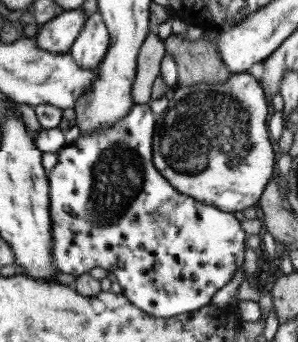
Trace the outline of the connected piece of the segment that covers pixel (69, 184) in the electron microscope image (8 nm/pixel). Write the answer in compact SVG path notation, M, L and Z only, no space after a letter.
M149 103L142 104L142 105L134 105L132 106L132 110L122 118L122 120L118 120L116 124L110 124L108 128L100 128L100 130L90 130L88 134L80 135L72 144L65 145L64 147L58 150L58 162L52 168L52 170L47 175L48 182L50 183L50 219L52 219L52 260L53 264L57 267L57 270L62 273L71 274L74 276L82 275L85 273L90 273L93 268L104 268L104 270L109 271L109 273L114 274L116 276L116 281L120 283L122 286L123 296L131 303L134 304L139 310L146 312L148 315L156 318L170 318L176 317L178 315L182 315L185 313L190 313L204 306L207 306L211 301L212 297L223 287L226 286L227 283L232 279L234 273L242 267L243 259L244 259L244 252L246 252L246 237L247 234L244 232L244 229L240 226L240 221L234 217L233 213L229 213L226 211L218 210L218 207L208 206L206 204L202 204L202 202L198 202L198 200L194 200L191 196L186 196L186 194L180 194L174 186L170 184L160 174L159 170L154 166L153 163L153 134L154 128L156 124L157 116L152 112L151 106Z

